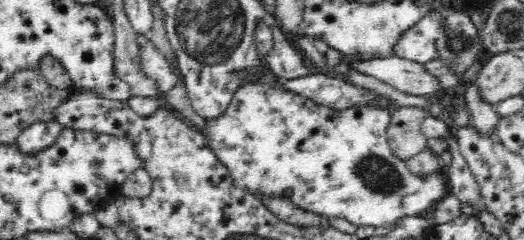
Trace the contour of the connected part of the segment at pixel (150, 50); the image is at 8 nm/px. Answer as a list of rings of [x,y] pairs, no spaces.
[[[137,34],[135,41],[139,46],[139,60],[141,60],[143,73],[155,80],[159,91],[165,92],[173,89],[173,86],[177,83],[177,76],[171,70],[171,66],[165,60],[165,56],[144,34]]]

